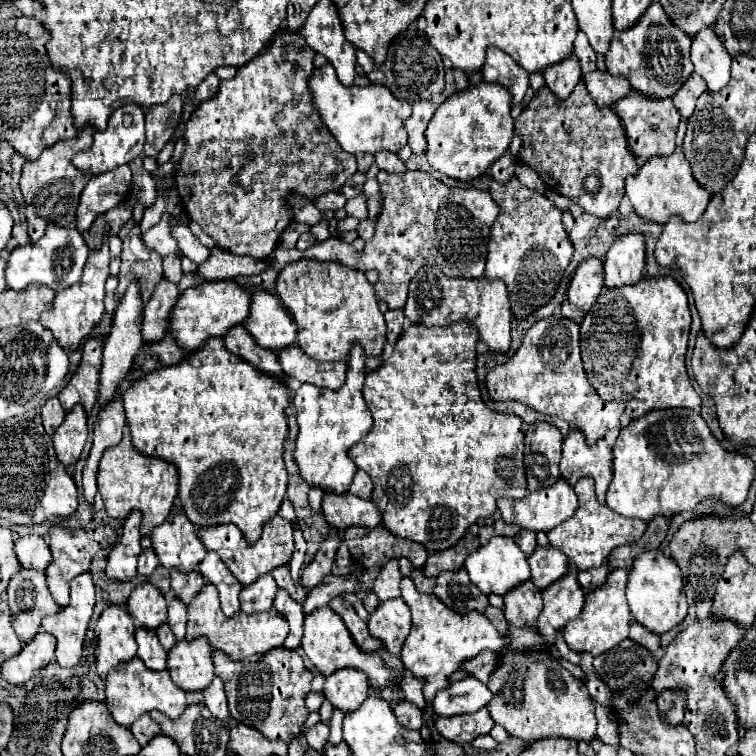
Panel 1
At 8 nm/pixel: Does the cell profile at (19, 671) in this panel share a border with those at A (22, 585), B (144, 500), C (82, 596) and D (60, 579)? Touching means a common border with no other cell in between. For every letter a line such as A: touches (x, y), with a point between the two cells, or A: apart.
A: touches (32, 638)
B: apart
C: touches (55, 640)
D: apart

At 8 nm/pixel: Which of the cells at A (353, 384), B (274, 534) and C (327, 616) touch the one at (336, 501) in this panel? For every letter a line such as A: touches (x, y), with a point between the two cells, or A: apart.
A: touches (336, 493)
B: apart
C: apart

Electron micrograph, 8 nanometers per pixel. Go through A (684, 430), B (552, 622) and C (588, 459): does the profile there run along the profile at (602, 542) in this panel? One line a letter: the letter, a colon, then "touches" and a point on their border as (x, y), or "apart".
A: touches (625, 515)
B: touches (574, 565)
C: touches (593, 486)

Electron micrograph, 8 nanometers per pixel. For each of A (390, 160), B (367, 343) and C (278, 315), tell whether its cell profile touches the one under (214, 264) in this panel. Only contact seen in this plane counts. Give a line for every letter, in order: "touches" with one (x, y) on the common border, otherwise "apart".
A: touches (392, 173)
B: touches (324, 261)
C: touches (269, 292)

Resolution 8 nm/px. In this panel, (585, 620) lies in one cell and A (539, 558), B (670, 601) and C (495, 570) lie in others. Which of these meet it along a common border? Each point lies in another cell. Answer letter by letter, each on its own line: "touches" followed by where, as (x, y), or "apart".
A: apart
B: touches (626, 598)
C: apart

